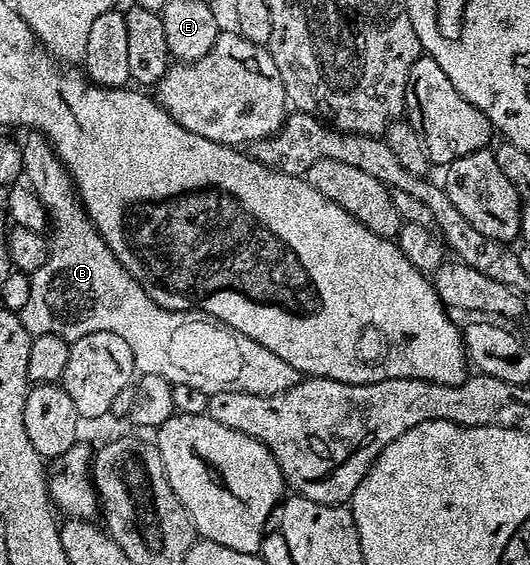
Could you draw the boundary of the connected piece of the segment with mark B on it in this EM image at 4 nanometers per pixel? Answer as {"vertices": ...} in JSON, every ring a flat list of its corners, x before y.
{"vertices":[[36,140,40,141,23,142,23,176,28,177,27,184,48,213,51,249,46,263,31,274,30,299,27,300,24,310,19,313,28,333,33,337,58,335,71,343,94,331,114,331,114,335,126,339,126,344,134,355,136,368,141,374,162,375,173,385,198,387,198,391,209,395,218,391,242,391,250,395,269,397,275,393,285,393,287,389,296,385,296,369,290,367,286,359,278,359,274,351,266,351,262,343,254,343,254,339,234,331,234,327,195,308,170,310,154,303,154,299,150,299,144,288,128,274,126,267,88,220,88,215,78,200,72,178,68,176,67,169,56,156,55,149,47,140]]}

